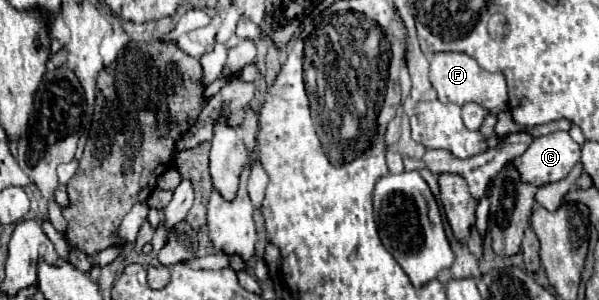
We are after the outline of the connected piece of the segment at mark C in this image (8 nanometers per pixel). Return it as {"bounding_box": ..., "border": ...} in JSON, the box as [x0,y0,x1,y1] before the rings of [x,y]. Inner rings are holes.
{"bounding_box":[514,132,580,184],"border":[[[554,132],[548,136],[534,138],[534,142],[528,146],[528,150],[514,160],[514,166],[518,168],[520,178],[524,182],[550,184],[550,182],[558,182],[558,180],[566,178],[576,162],[580,162],[580,146],[570,138],[568,132]]]}

